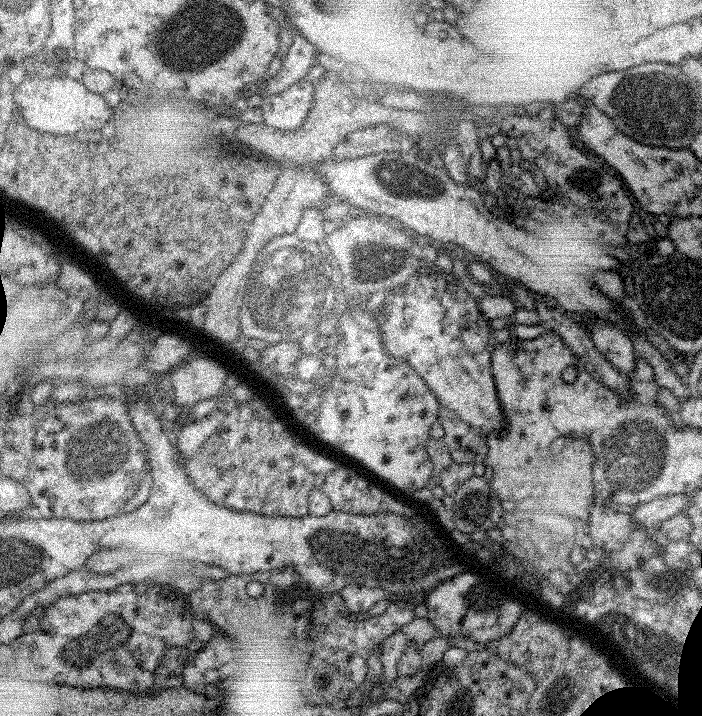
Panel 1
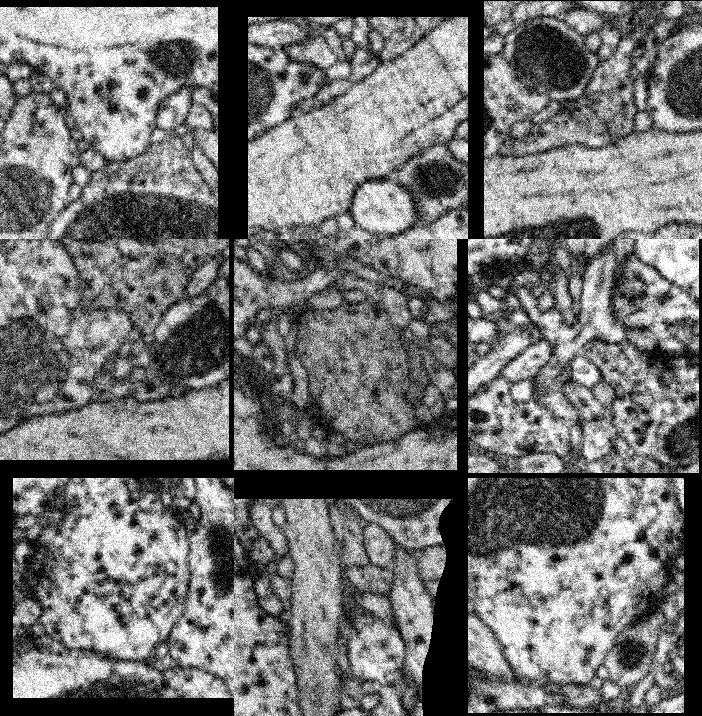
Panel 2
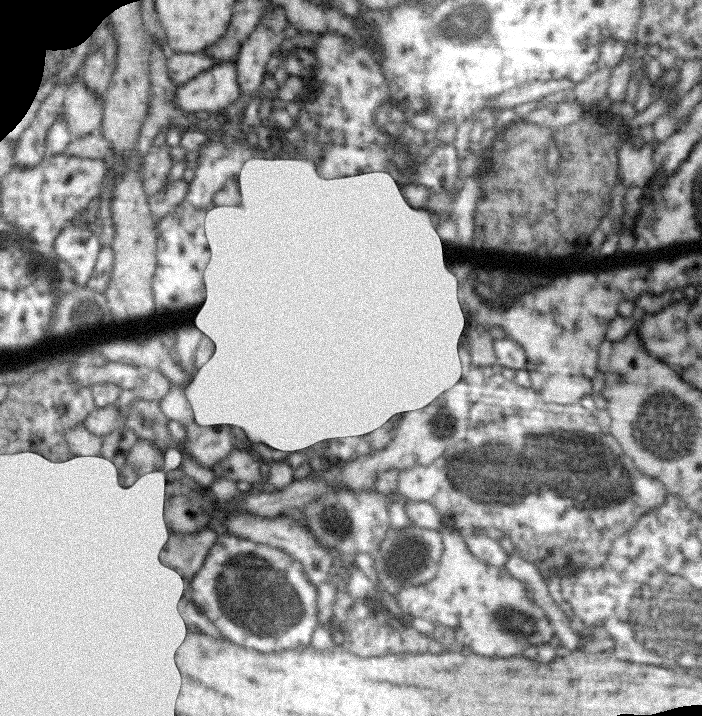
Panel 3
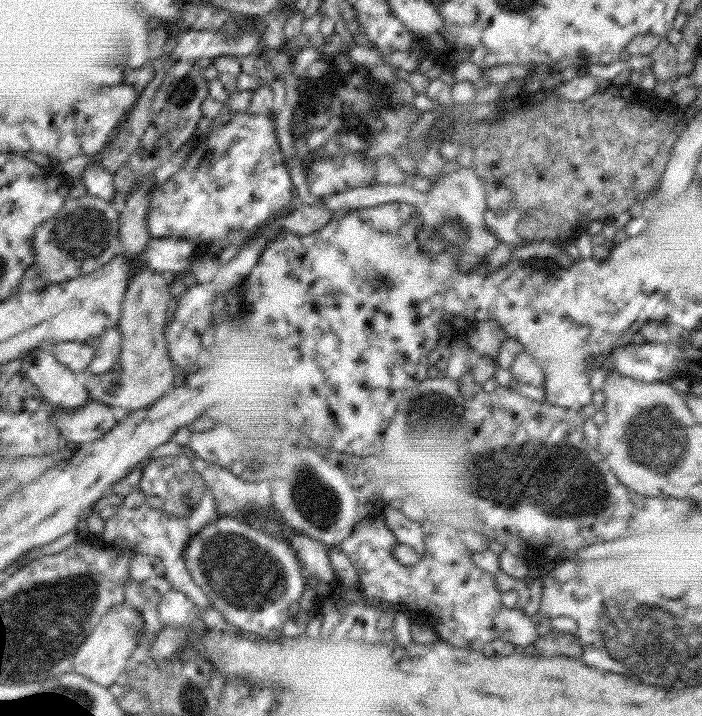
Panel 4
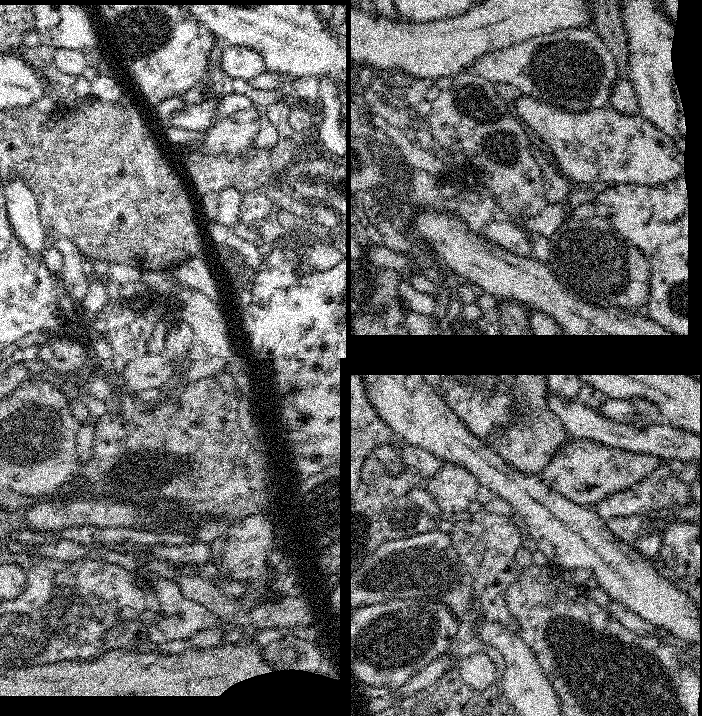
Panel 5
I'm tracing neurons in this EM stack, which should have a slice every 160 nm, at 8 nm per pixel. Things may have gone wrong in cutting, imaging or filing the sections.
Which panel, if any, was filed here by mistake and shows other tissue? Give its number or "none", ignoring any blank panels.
none

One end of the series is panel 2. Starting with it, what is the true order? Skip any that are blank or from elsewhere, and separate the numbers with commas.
2, 3, 4, 5, 1

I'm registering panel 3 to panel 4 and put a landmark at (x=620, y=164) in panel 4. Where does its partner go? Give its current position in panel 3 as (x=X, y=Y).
(x=607, y=188)

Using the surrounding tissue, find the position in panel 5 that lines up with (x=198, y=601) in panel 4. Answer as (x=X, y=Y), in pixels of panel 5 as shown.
(x=454, y=661)

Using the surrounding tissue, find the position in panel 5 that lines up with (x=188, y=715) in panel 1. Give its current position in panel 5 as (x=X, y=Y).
(x=143, y=689)

